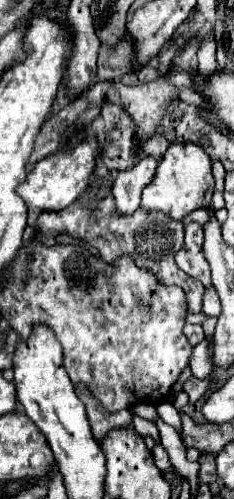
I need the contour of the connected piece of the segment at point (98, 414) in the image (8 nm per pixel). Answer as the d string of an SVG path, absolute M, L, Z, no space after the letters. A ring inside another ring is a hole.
M86 383L76 385L76 395L86 407L88 421L90 421L90 427L92 427L92 435L94 435L96 441L100 441L114 427L132 427L132 413L128 409L108 413L102 407L102 403L98 403L98 399L94 399L94 395L90 395L90 389L86 387Z

